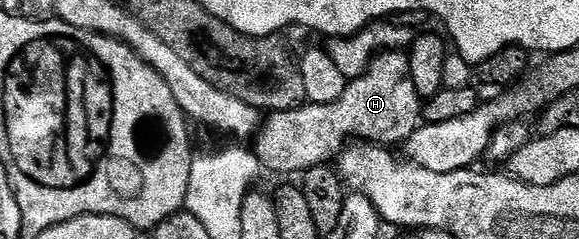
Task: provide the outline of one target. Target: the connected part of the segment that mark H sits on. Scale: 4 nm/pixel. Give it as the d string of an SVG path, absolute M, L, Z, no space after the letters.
M390 50L385 54L375 56L374 61L370 63L369 70L363 76L349 81L344 94L335 104L307 102L294 112L267 115L256 133L256 141L258 140L256 155L263 169L270 171L271 168L274 172L301 174L308 168L317 168L333 161L351 138L358 142L369 142L383 146L395 146L394 144L398 143L401 145L409 140L413 132L420 127L423 103L423 97L419 96L416 86L410 81L409 55L398 50Z

